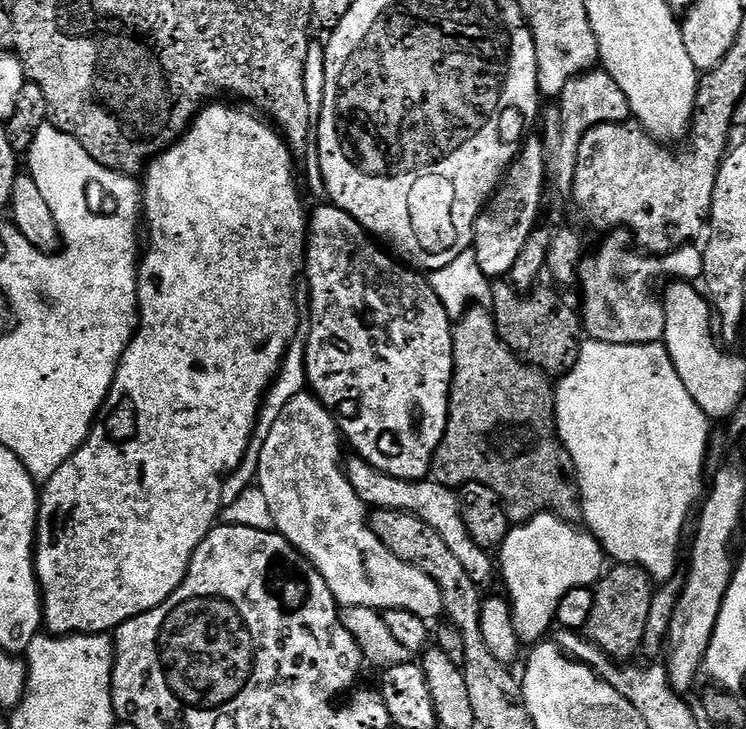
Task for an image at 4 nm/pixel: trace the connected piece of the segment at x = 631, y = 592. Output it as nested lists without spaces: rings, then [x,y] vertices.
[[[613,563],[600,577],[594,591],[594,610],[590,610],[586,629],[588,639],[614,661],[635,661],[643,646],[643,634],[650,613],[654,591],[652,577],[636,564]]]

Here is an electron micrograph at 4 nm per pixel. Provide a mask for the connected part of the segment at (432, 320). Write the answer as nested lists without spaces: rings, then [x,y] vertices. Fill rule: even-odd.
[[[331,202],[324,205],[310,216],[308,226],[308,246],[306,249],[306,276],[308,272],[308,292],[312,295],[312,325],[308,328],[308,345],[302,348],[304,353],[304,369],[308,371],[307,387],[327,406],[328,411],[338,417],[343,439],[352,443],[351,451],[361,456],[370,466],[403,480],[422,480],[432,471],[434,458],[448,425],[448,399],[452,393],[452,371],[456,365],[452,333],[454,322],[448,316],[446,306],[434,294],[431,279],[423,271],[399,264],[391,251],[383,252],[370,233],[354,219],[349,212],[344,212]]]

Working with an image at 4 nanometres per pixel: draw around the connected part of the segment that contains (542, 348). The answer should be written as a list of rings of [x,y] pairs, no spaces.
[[[500,278],[492,284],[490,311],[496,318],[500,336],[523,360],[541,368],[549,377],[564,376],[580,362],[580,345],[585,335],[582,316],[556,292],[545,286],[525,294],[507,279]]]

